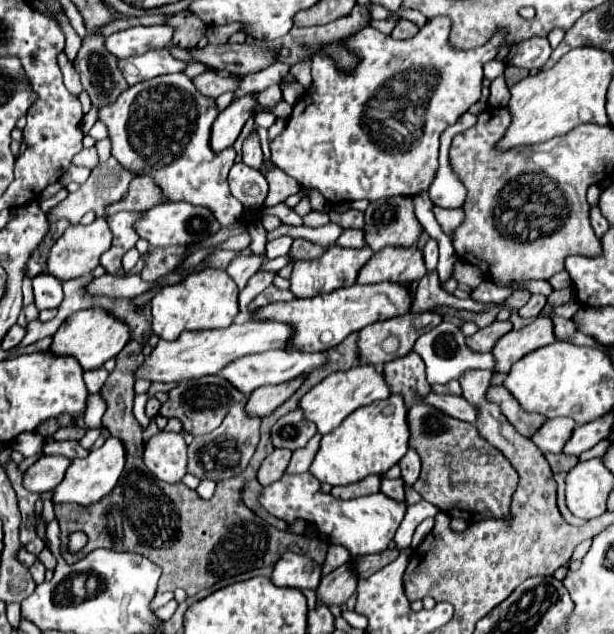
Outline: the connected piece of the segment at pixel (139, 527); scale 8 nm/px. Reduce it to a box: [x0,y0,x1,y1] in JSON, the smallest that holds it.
[55,340,327,596]

